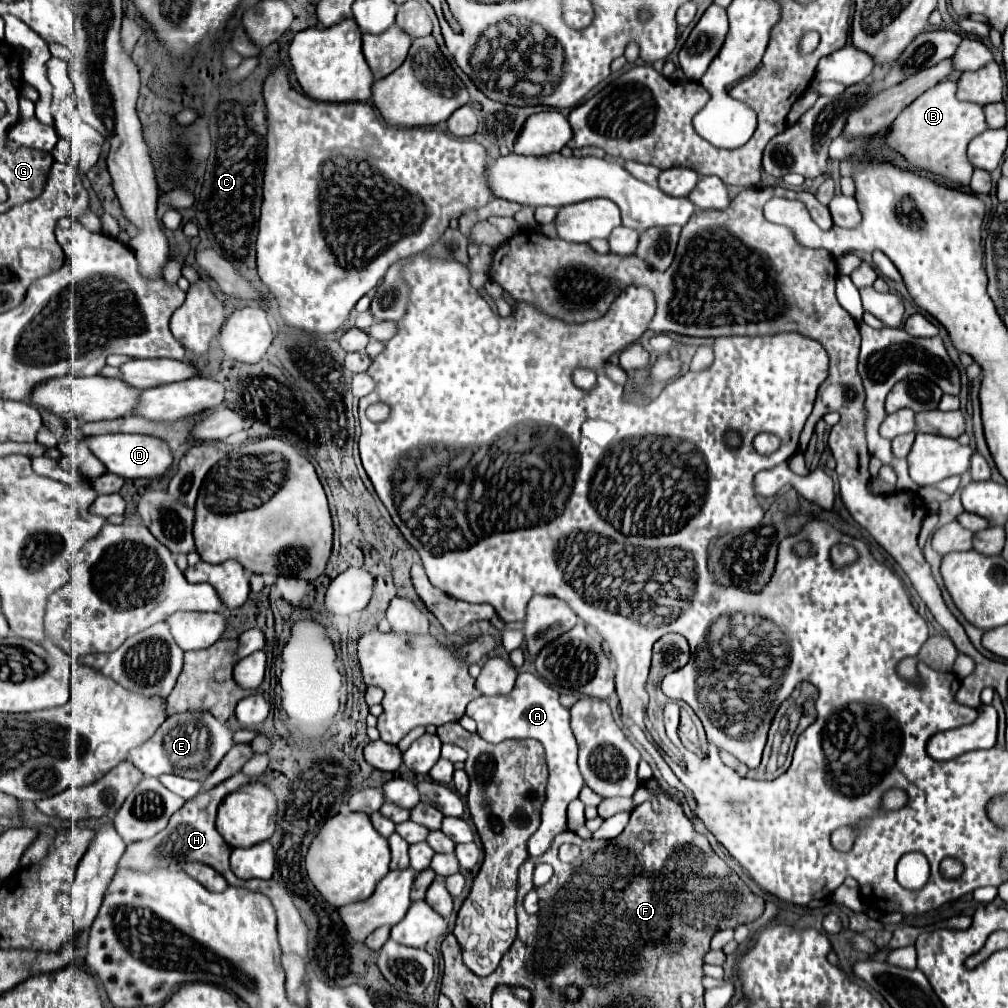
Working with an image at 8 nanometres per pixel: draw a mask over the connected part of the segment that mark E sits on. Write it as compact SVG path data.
M185 711L169 715L161 723L161 727L153 733L153 737L149 737L141 747L131 749L127 759L147 777L173 773L203 783L215 771L215 767L221 763L221 759L233 745L235 745L233 731L229 729L227 723L219 721L217 717L205 711Z

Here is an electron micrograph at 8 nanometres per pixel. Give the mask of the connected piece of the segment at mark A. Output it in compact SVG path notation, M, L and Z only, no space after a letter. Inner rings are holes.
M519 673L517 683L509 695L493 695L493 697L477 697L467 705L467 715L477 723L477 733L489 743L501 743L505 739L537 739L541 741L547 757L549 779L545 791L545 803L541 809L541 825L529 837L527 851L529 855L543 855L547 845L551 845L553 837L567 829L565 813L571 801L578 798L585 785L577 764L577 743L573 731L569 727L569 709L559 703L559 691L548 681L533 675Z

